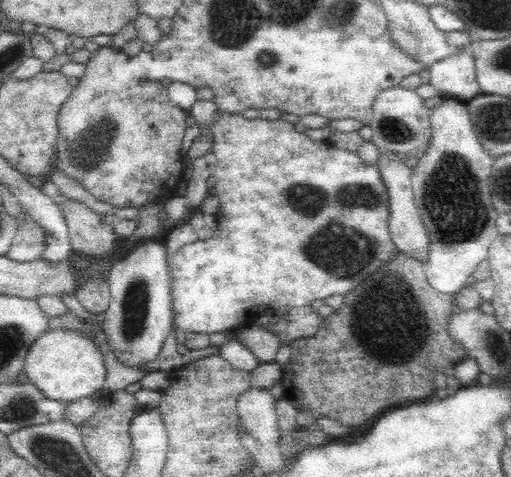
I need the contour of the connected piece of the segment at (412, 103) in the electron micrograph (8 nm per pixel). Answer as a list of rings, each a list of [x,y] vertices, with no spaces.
[[[400,85],[382,90],[376,96],[372,106],[372,122],[369,123],[373,130],[370,140],[376,144],[380,151],[409,153],[411,150],[426,146],[431,138],[430,112],[432,108],[423,105],[423,99],[415,90],[401,87]]]

